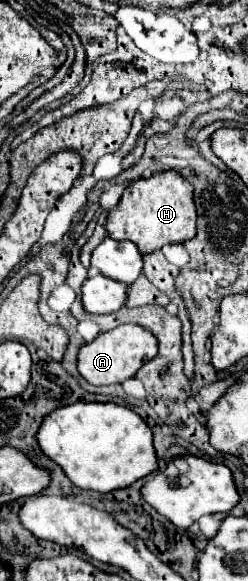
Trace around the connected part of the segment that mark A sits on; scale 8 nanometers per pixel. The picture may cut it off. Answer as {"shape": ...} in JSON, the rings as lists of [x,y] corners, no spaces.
{"shape":[[[120,325],[100,333],[92,343],[84,343],[78,353],[78,371],[92,385],[114,385],[134,377],[138,369],[158,355],[158,339],[140,325]]]}

